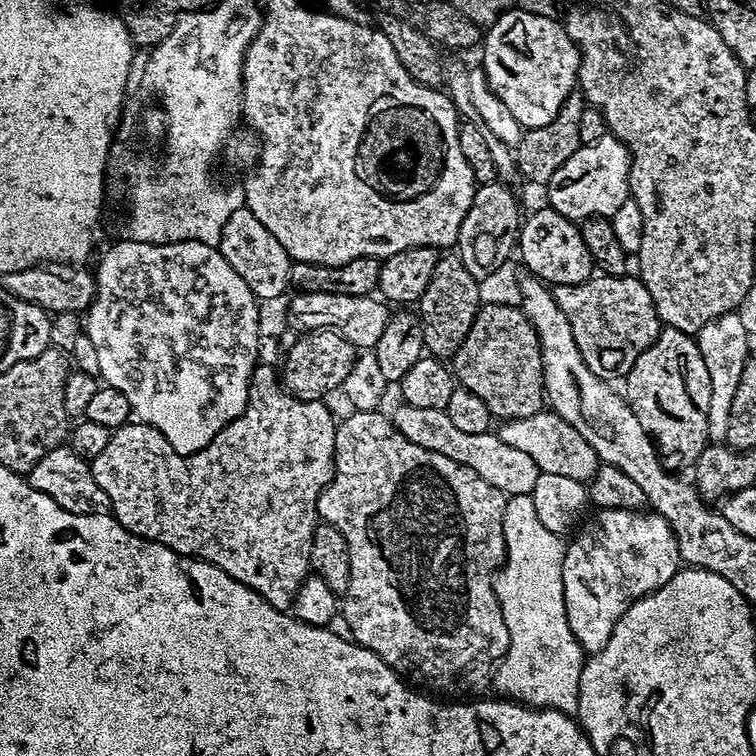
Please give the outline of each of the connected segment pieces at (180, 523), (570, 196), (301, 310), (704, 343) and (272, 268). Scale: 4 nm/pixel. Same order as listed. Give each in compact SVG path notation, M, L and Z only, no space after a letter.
M260 362L257 363L256 369L252 371L248 379L248 401L242 414L231 420L202 450L189 456L183 456L174 450L174 446L170 446L170 442L166 442L166 438L161 432L154 430L149 424L127 422L113 431L110 442L106 442L102 454L98 454L98 458L90 461L94 482L98 482L98 486L102 486L102 490L106 490L111 515L115 516L122 527L130 530L130 534L141 536L144 540L158 542L183 556L195 556L198 560L210 562L214 566L218 566L218 570L226 570L226 574L230 574L230 578L250 586L250 590L254 590L262 598L266 598L266 602L270 602L270 606L288 610L292 607L298 586L310 574L308 567L310 538L314 538L314 530L318 523L316 503L320 497L320 491L332 481L332 476L336 473L334 438L338 420L337 417L332 417L332 412L326 405L324 400L304 401L285 391L282 387L281 373L275 367L272 369L270 365Z
M609 132L602 133L598 140L581 143L580 149L566 163L558 166L554 178L546 185L548 192L547 207L553 208L568 220L577 222L591 216L611 217L614 210L622 207L622 202L630 199L628 179L632 156L626 145Z
M296 292L289 299L288 314L293 325L297 324L300 330L313 330L321 328L332 328L340 332L344 338L357 350L375 349L378 338L382 338L382 330L386 328L386 322L390 315L390 308L383 299L375 295L370 296L351 296L350 294L322 294L321 292Z
M739 311L727 312L714 322L706 322L700 332L695 333L694 339L702 354L702 362L706 362L706 371L710 373L710 410L708 411L708 438L712 442L723 442L726 429L730 422L730 405L728 400L734 400L738 391L738 382L742 378L742 366L750 358L748 352L748 328L740 317Z
M241 206L230 214L230 222L222 230L222 238L218 245L222 258L234 266L234 270L250 286L250 290L256 295L257 301L269 302L274 298L285 295L289 291L290 266L294 263L291 256L282 250L282 242L254 218L254 214L246 206Z

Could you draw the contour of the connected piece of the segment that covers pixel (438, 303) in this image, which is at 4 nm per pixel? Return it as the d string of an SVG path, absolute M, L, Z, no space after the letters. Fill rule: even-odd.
M440 255L438 266L434 266L434 274L430 277L430 286L426 286L418 302L424 346L431 355L437 358L451 358L458 346L466 342L466 334L470 334L470 326L474 326L474 318L482 306L480 288L481 285L470 274L470 270L462 266L459 255Z

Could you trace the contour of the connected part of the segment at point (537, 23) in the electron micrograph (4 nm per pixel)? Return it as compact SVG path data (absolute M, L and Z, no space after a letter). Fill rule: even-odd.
M519 6L509 8L483 33L483 48L482 67L486 82L524 130L546 126L546 122L551 122L554 114L562 110L562 102L566 102L568 95L577 87L580 78L580 52L576 48L575 40L570 38L570 34L566 34L559 19L527 13Z

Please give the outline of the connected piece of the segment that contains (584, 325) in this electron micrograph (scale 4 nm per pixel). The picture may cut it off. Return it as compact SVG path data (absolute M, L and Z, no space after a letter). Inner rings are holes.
M596 274L584 284L558 284L552 288L552 296L562 314L566 314L566 322L570 322L570 330L582 354L582 362L586 362L586 366L595 376L609 382L615 381L615 376L627 377L634 362L638 362L638 358L656 341L662 327L660 315L654 306L654 298L650 298L650 290L646 290L644 283L632 274Z

